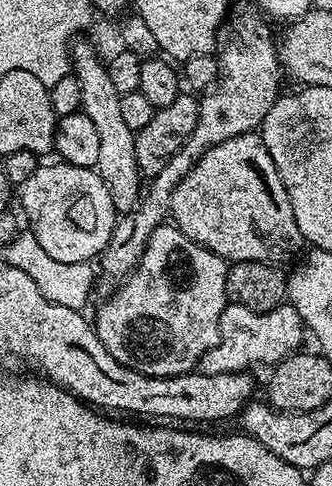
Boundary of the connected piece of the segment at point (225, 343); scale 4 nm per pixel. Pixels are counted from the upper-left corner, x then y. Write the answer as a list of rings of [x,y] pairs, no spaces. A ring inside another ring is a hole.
[[[229,301],[220,318],[220,343],[206,353],[202,353],[198,370],[203,375],[214,373],[234,373],[248,371],[255,363],[275,365],[281,359],[299,352],[306,337],[302,317],[287,301],[272,311],[252,311],[246,305]]]

